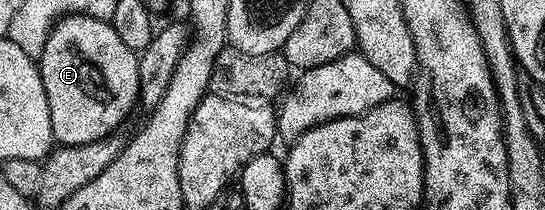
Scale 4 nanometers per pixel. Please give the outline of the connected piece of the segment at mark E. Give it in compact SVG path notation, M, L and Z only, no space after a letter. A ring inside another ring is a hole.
M66 16L57 21L38 59L53 139L61 147L91 146L115 135L140 101L139 68L137 55L122 44L111 21L87 16Z

